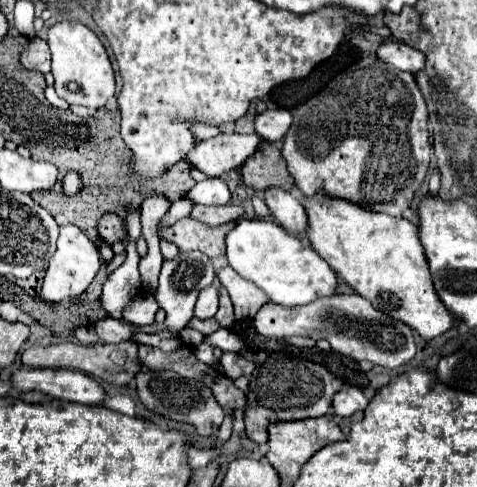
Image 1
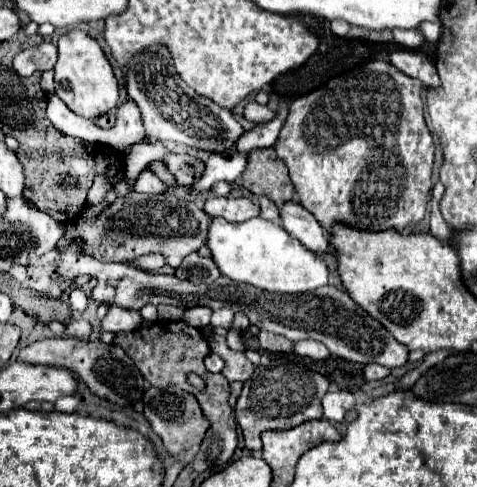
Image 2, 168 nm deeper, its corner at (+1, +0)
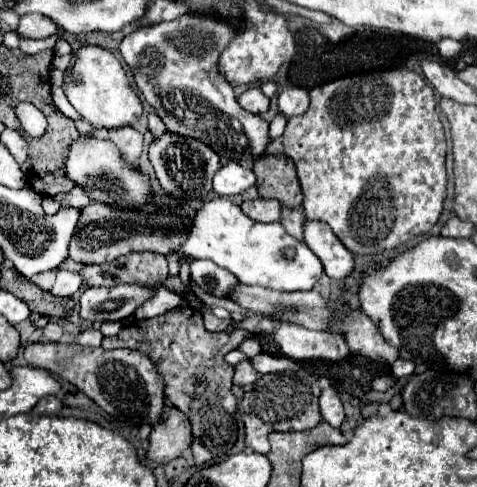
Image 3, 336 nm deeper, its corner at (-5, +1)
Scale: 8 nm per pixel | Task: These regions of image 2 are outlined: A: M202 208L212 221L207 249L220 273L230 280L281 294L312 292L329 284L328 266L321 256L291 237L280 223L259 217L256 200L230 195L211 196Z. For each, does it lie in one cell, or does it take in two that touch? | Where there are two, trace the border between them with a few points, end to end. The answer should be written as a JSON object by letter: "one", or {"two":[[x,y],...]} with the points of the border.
{"A":{"two":[[258,216],[238,222],[227,220],[221,216],[211,218]]}}

